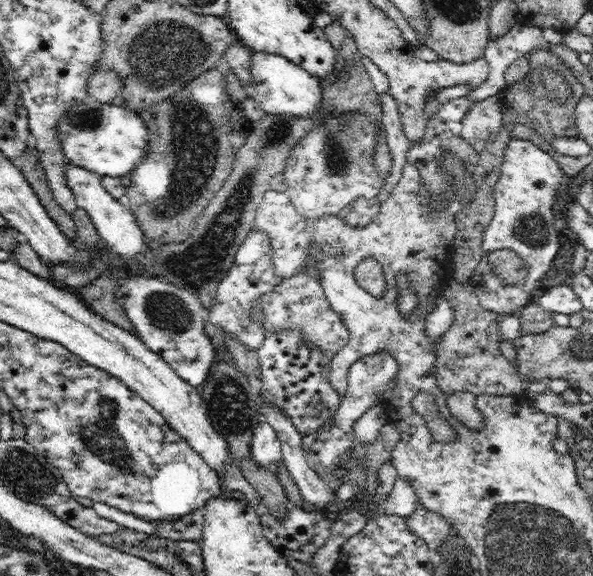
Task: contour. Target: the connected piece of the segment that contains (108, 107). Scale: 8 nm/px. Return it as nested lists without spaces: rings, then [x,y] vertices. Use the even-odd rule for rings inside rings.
[[[87,96],[83,103],[71,107],[56,128],[61,148],[75,166],[95,172],[100,177],[130,174],[147,153],[148,130],[143,118],[125,106],[101,103]]]

